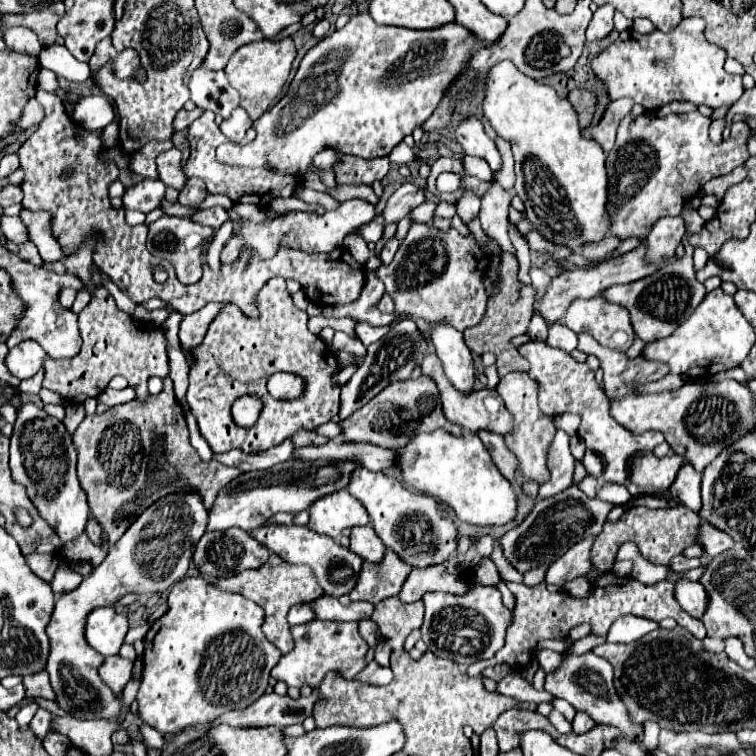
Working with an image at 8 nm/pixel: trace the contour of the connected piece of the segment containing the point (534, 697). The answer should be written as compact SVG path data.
M510 673L506 678L502 678L496 686L496 692L518 698L520 702L552 702L554 696L550 696L544 690L536 690L534 687L525 680L521 673Z

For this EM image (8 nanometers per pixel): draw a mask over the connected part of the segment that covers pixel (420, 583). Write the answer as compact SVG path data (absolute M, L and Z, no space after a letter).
M444 566L414 568L406 584L402 586L402 592L398 594L398 598L402 602L416 602L426 592L450 592L456 596L464 596L468 592L468 582L464 576L446 574Z

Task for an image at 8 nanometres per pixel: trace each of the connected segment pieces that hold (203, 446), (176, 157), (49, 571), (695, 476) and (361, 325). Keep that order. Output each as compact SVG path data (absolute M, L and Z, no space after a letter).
M190 412L185 413L186 423L190 433L190 443L193 448L198 452L200 458L202 459L212 459L213 452L210 450L210 446L202 440L200 436L200 431L198 428L197 420L194 418L194 415Z
M178 148L166 150L162 154L158 154L156 158L156 170L160 180L166 186L172 186L176 190L180 190L186 182L186 176L182 176L182 154Z
M36 552L26 556L26 562L28 562L30 570L38 578L42 578L44 582L50 582L54 578L54 572L56 572L56 568L60 564L60 560L56 556L52 556L52 554L36 554Z
M684 464L684 468L678 472L674 484L670 486L670 496L684 504L686 508L700 512L702 508L702 496L700 496L700 480L702 474L694 470L692 464Z
M358 322L354 326L354 332L362 340L364 346L370 346L372 342L378 342L382 336L386 336L388 330L390 330L390 326L372 326L368 322Z

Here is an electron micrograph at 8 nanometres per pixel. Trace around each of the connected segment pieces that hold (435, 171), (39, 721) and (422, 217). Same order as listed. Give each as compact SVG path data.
M438 158L432 164L432 172L428 176L428 192L434 194L434 178L438 178L438 174L442 172L456 172L456 174L464 174L464 164L458 158Z
M38 708L32 722L30 722L30 728L32 732L36 732L40 736L40 740L44 740L44 736L48 734L48 728L50 728L50 720L52 720L52 714L50 710L46 708Z
M424 202L424 204L420 204L418 208L414 208L414 210L410 212L410 216L414 218L414 222L430 222L432 216L434 216L436 206L438 206L436 202Z

